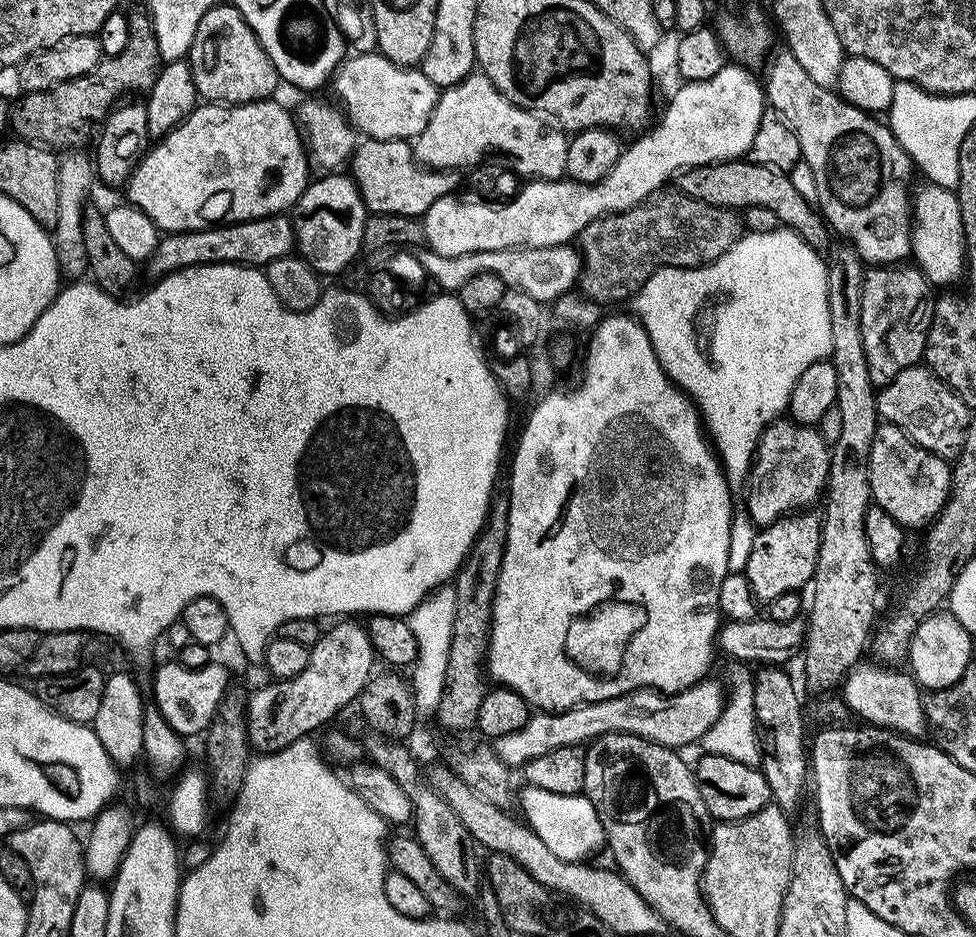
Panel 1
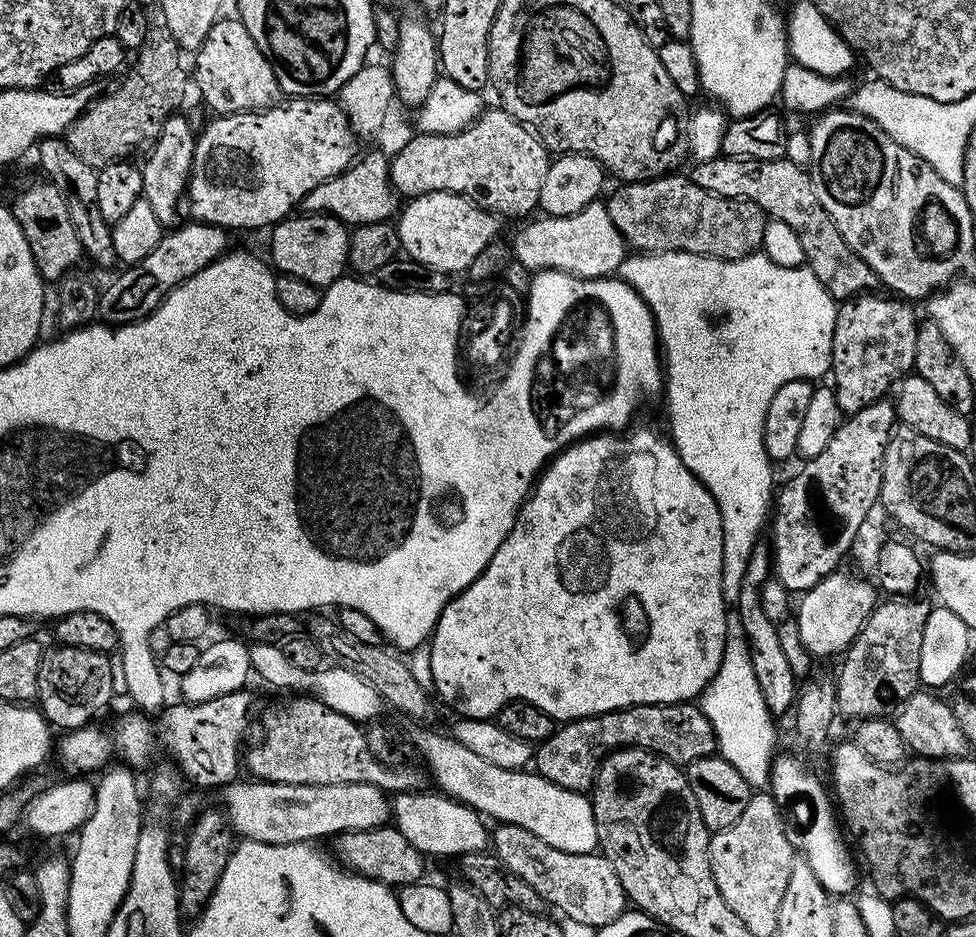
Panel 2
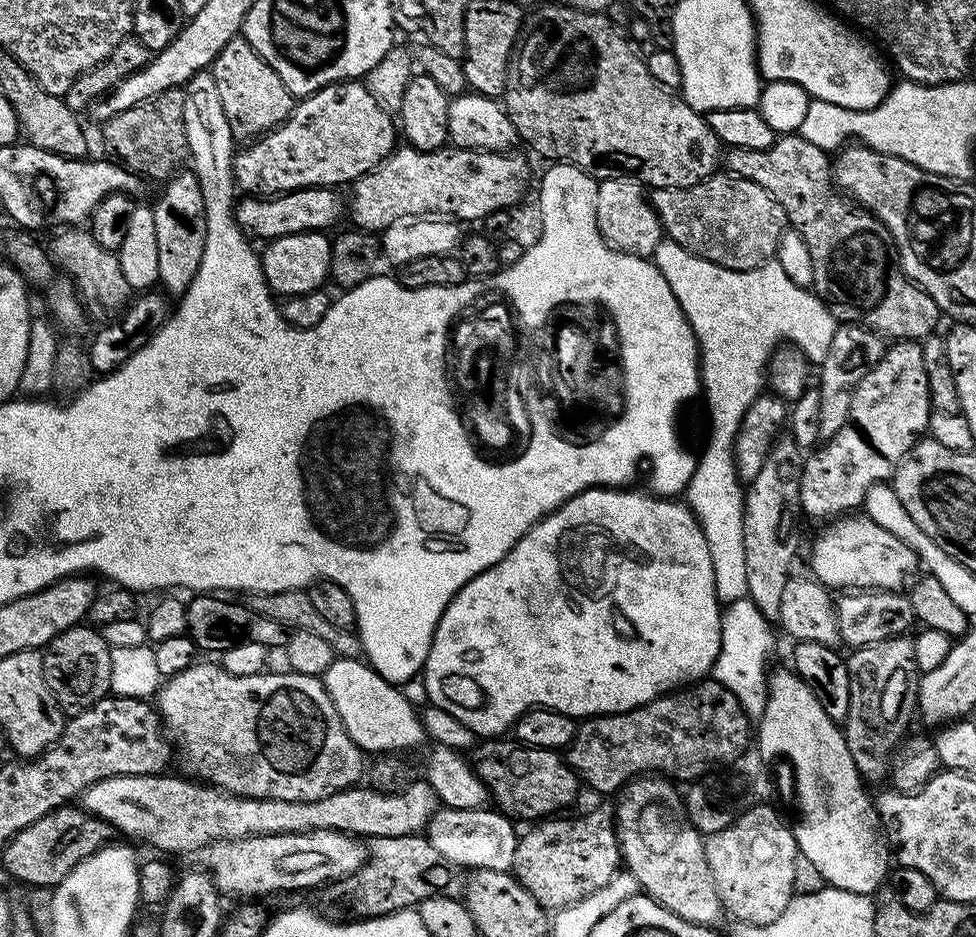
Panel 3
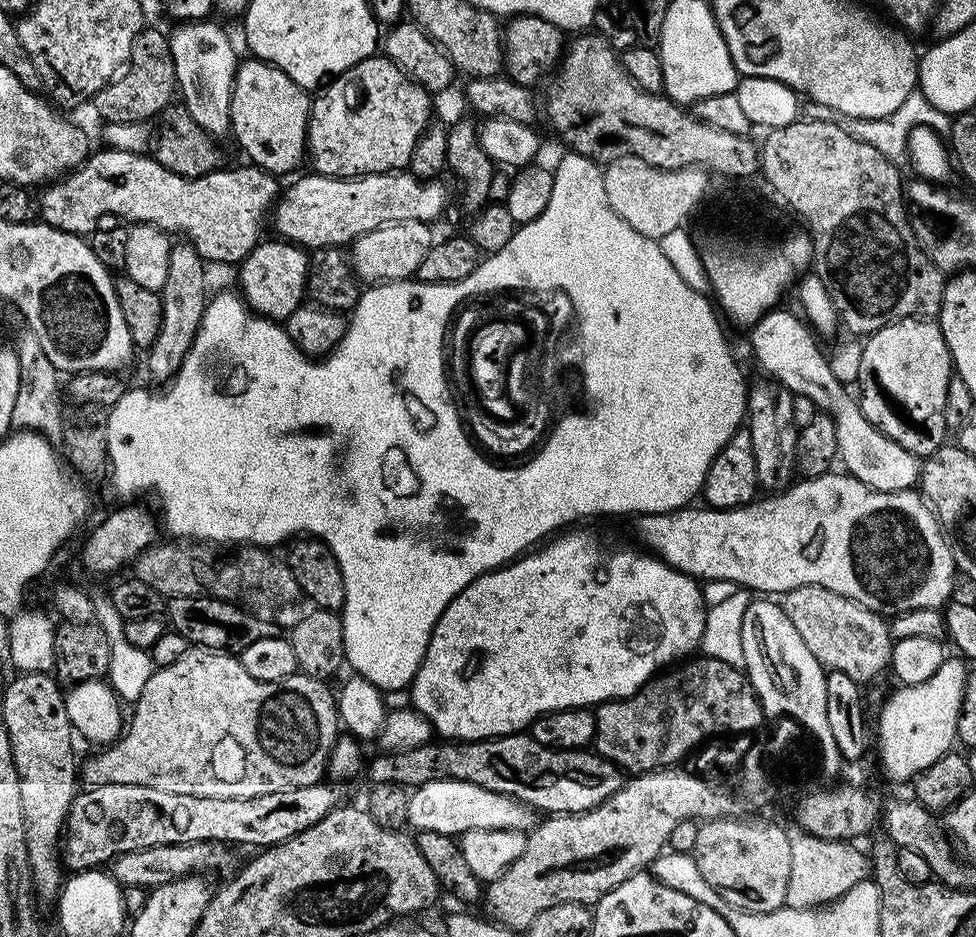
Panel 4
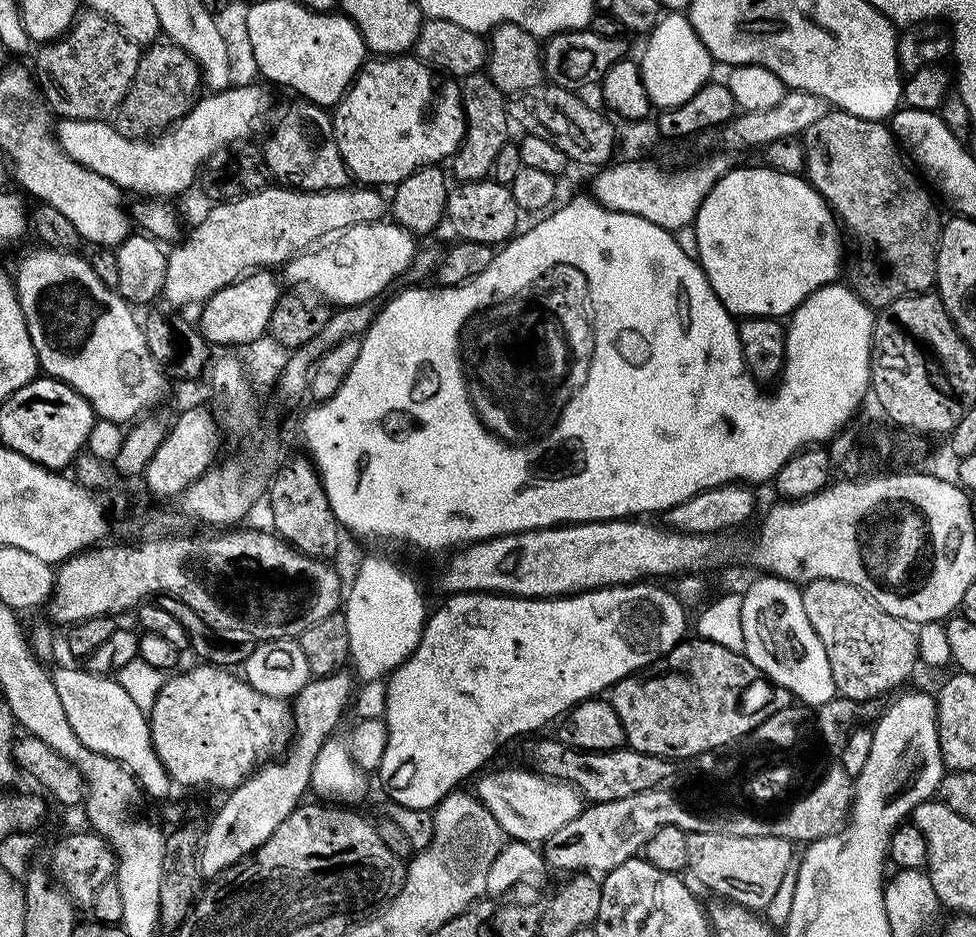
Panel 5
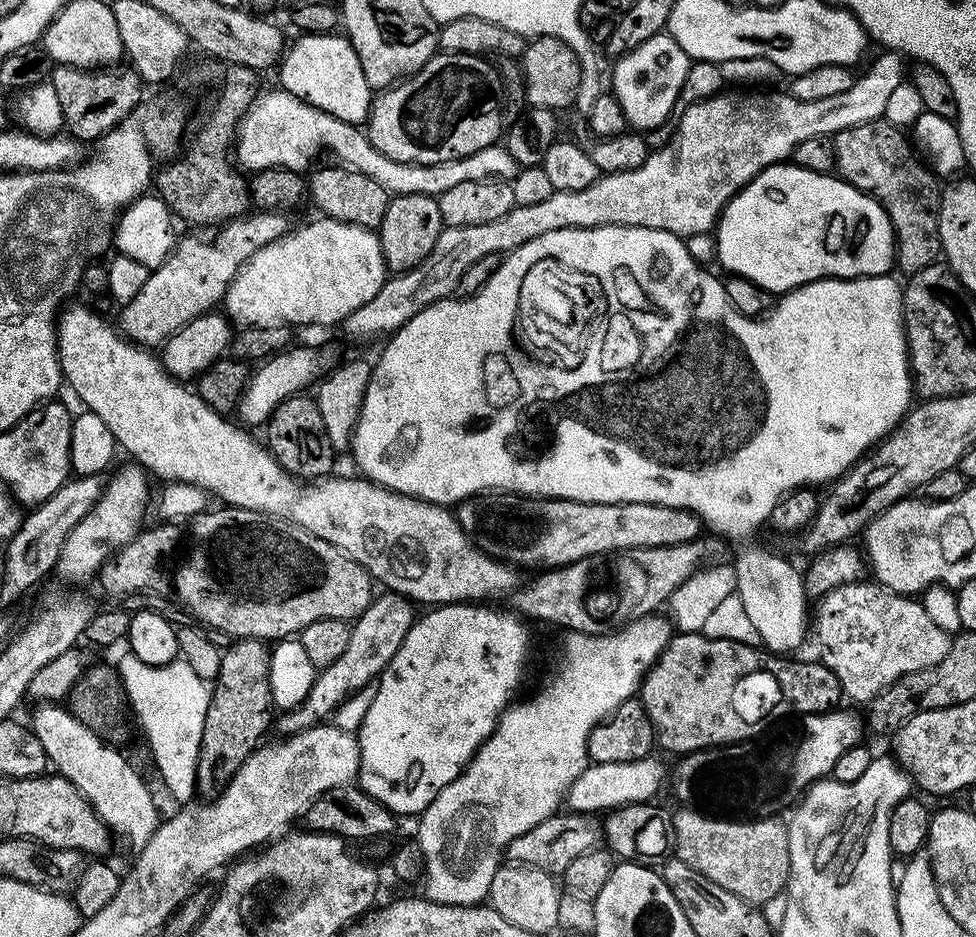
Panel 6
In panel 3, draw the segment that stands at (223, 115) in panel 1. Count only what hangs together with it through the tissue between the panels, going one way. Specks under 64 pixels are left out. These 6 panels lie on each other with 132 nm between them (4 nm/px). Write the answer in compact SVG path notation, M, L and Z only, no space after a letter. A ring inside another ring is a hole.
M341 80L339 82L333 82L320 87L317 87L317 92L313 96L308 96L300 105L297 106L293 112L289 111L285 115L284 119L279 124L275 125L271 130L264 133L263 136L253 139L249 148L241 147L237 151L232 161L232 173L236 176L236 186L241 193L244 194L279 194L282 192L293 192L299 188L318 188L321 186L345 186L351 185L354 181L364 176L365 173L374 169L391 153L396 146L394 142L394 130L393 126L388 122L374 122L368 114L375 112L375 106L378 106L377 101L373 98L372 94L368 93L367 87L359 80Z

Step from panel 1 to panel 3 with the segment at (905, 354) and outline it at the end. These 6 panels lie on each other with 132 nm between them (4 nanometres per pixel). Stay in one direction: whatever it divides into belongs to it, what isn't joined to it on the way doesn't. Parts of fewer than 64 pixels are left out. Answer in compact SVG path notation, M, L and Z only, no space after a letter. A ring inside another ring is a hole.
M840 324L834 330L834 338L830 338L830 350L826 358L818 364L818 391L822 398L822 407L818 409L818 418L822 421L818 425L821 441L833 440L838 430L842 430L849 423L850 402L856 393L856 387L874 366L878 366L885 351L885 341L873 329L866 328L863 324Z

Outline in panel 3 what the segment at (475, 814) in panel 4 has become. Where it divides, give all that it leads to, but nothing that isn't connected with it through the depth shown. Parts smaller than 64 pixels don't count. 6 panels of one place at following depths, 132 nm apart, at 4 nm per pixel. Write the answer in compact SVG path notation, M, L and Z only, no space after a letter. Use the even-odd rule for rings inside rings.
M168 775L106 778L84 789L82 807L115 829L120 831L121 828L164 852L188 854L216 840L312 832L315 828L347 832L357 838L411 836L427 829L432 813L438 808L435 790L427 782L413 782L398 794L382 794L367 786L353 786L314 802L282 802L249 800L247 796L234 796L192 778L179 780Z

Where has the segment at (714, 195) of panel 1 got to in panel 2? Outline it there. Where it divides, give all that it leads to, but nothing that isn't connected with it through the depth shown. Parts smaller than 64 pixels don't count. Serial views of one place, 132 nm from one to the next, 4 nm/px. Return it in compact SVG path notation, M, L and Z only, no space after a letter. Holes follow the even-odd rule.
M723 154L712 160L702 160L690 172L690 178L702 190L713 192L735 200L753 200L771 219L786 222L798 234L802 242L806 267L816 275L818 282L837 302L850 300L854 296L868 294L877 287L874 270L850 250L848 243L838 234L832 219L826 214L812 216L811 208L817 207L816 195L812 189L812 177L801 165L787 158L778 160L738 160L735 156Z

